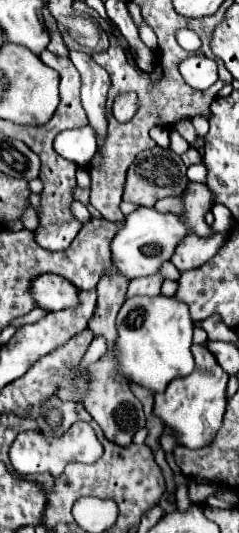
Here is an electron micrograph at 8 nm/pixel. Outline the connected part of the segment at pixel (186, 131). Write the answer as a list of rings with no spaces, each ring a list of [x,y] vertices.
[[[182,119],[182,121],[178,121],[176,125],[174,125],[174,129],[192,145],[196,139],[198,139],[198,133],[196,133],[196,129],[194,129],[194,125],[188,121],[188,119]]]

